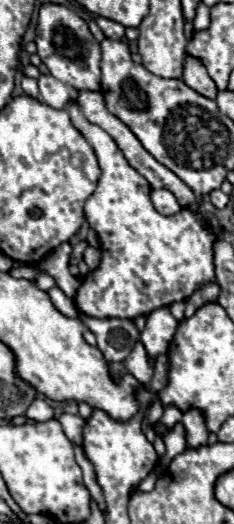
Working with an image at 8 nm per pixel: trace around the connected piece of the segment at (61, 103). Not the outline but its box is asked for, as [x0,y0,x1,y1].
[38,74,78,108]

